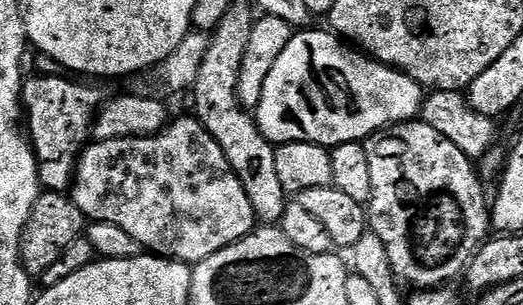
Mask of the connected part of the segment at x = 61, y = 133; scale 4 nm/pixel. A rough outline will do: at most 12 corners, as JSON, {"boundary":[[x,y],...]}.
{"boundary":[[64,74],[24,80],[45,191],[70,190],[107,99]]}

